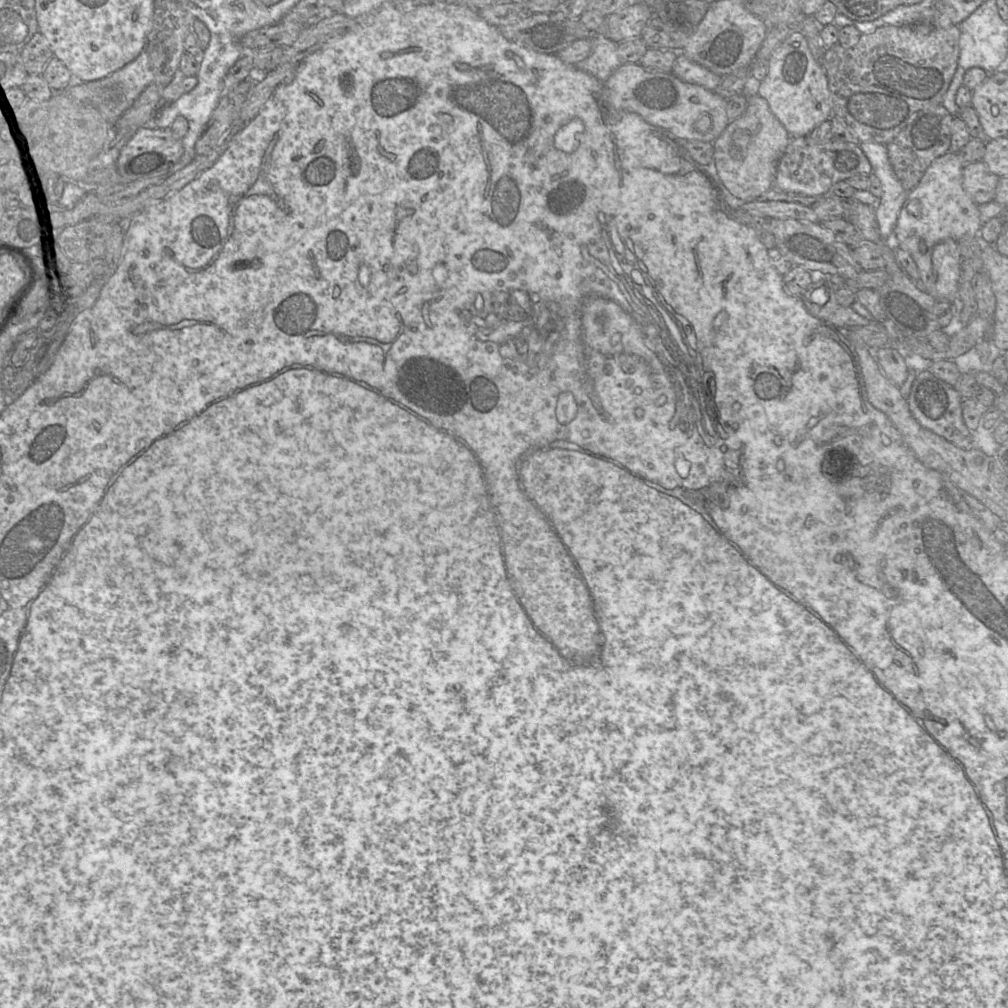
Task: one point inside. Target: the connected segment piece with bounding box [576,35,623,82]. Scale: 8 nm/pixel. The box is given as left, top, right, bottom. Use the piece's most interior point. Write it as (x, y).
(603, 60)

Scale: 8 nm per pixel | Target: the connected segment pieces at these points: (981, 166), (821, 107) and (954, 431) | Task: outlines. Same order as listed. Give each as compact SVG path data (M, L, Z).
M983 161L964 165L963 187L978 205L995 201L1000 177L992 173Z
M800 32L791 33L768 58L768 71L760 81L757 94L767 100L772 113L792 137L805 137L821 123L833 116L833 103L824 69L813 55L807 38Z
M929 369L921 370L916 374L906 399L912 415L921 426L945 438L959 448L971 449L972 433L963 420L963 398L956 387L942 381Z

